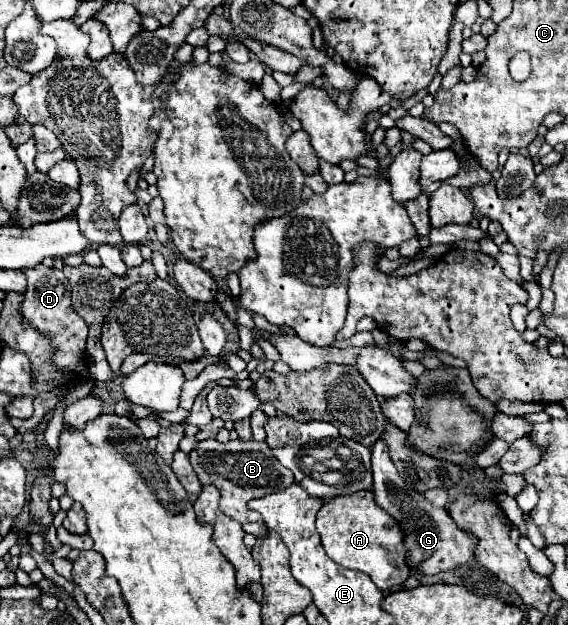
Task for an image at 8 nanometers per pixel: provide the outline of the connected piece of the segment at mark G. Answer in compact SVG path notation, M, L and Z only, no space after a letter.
M376 441L372 447L372 475L374 475L374 501L394 517L404 533L406 545L406 565L418 575L438 575L444 571L454 571L462 565L476 561L478 539L464 529L460 529L446 509L434 507L422 493L404 493L406 481L398 475L398 469L390 461L388 447L384 441Z

